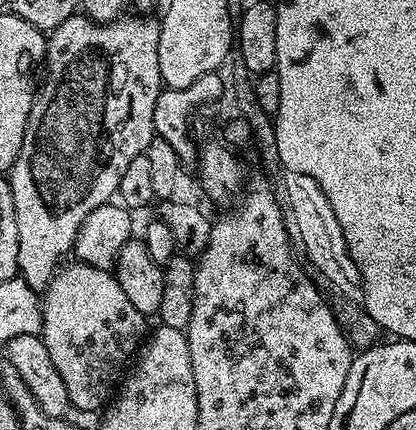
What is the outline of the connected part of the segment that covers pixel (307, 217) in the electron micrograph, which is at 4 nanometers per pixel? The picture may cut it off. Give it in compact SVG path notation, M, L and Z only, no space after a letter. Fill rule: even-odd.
M288 173L285 179L287 200L295 208L291 226L310 262L308 265L311 268L313 266L333 286L332 289L352 295L360 287L361 273L347 248L346 238L339 228L326 194L313 177L303 176L302 173Z

